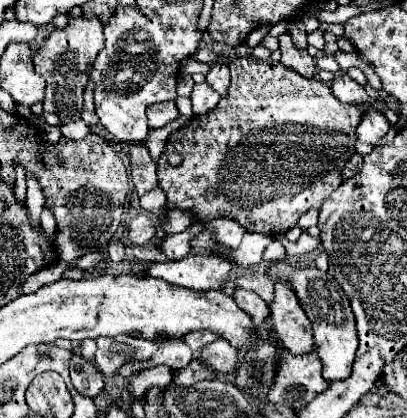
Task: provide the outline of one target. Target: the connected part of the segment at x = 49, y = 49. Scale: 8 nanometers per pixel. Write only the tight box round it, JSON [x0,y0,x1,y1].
[34,17,104,125]

